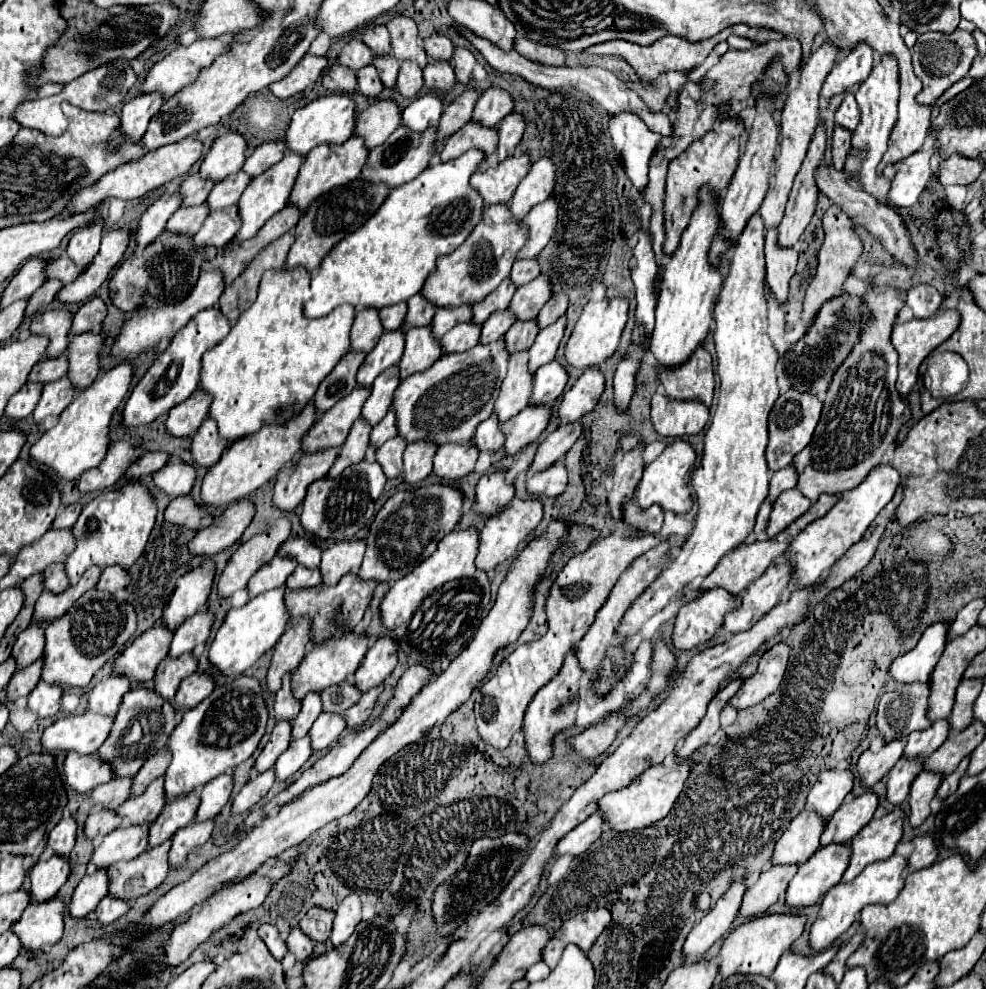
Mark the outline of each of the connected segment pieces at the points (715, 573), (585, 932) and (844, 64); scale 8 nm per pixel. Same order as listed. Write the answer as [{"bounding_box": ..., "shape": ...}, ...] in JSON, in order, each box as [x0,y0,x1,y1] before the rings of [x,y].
[{"bounding_box":[701,495,837,595],"shape":[[[821,495],[809,511],[805,511],[797,521],[793,521],[785,531],[781,531],[779,535],[775,535],[773,539],[767,539],[767,541],[757,541],[757,543],[743,543],[741,547],[737,547],[737,551],[725,555],[725,559],[721,559],[721,563],[717,563],[717,567],[711,571],[711,575],[705,577],[705,581],[701,583],[701,591],[707,591],[707,589],[713,589],[713,587],[723,587],[725,591],[729,591],[731,595],[739,595],[753,579],[761,577],[765,573],[765,569],[773,563],[773,559],[781,557],[781,551],[785,551],[789,547],[789,543],[793,541],[795,535],[799,535],[811,521],[815,519],[821,519],[829,513],[829,509],[837,503],[837,497],[835,495]]]},{"bounding_box":[541,909,611,969],"shape":[[[595,909],[595,911],[585,911],[575,917],[571,917],[559,931],[553,933],[553,939],[545,945],[541,951],[541,961],[553,969],[561,957],[561,951],[573,943],[581,947],[581,951],[589,951],[595,939],[611,925],[611,913],[607,909]]]},{"bounding_box":[819,43,873,101],"shape":[[[865,43],[857,45],[857,49],[851,49],[829,73],[819,99],[829,101],[835,95],[847,93],[853,87],[859,87],[873,69],[873,51],[871,47],[865,47]]]}]

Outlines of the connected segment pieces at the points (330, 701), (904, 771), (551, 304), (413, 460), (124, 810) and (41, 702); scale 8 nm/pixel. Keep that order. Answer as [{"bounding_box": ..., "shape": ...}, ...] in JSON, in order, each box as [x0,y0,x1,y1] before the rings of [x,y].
[{"bounding_box":[321,681,361,713],"shape":[[[349,681],[327,687],[325,691],[321,691],[321,699],[323,699],[323,711],[331,711],[331,713],[343,713],[347,711],[353,703],[357,703],[361,697],[361,691],[357,691],[357,687]]]},{"bounding_box":[887,755,923,805],"shape":[[[903,755],[889,773],[887,801],[893,805],[901,805],[907,799],[909,787],[913,783],[913,779],[921,773],[921,769],[923,769],[923,763],[909,763],[909,759],[905,759],[905,755]]]},{"bounding_box":[537,293,569,327],"shape":[[[555,293],[547,303],[545,307],[539,311],[539,317],[537,317],[537,323],[539,327],[547,327],[551,323],[555,323],[569,307],[569,297],[565,293]]]},{"bounding_box":[403,443,437,483],"shape":[[[409,443],[403,455],[405,481],[421,483],[431,473],[435,451],[437,451],[435,443]]]},{"bounding_box":[115,779,165,825],"shape":[[[155,779],[141,795],[131,797],[125,803],[121,803],[121,807],[117,807],[115,813],[121,815],[123,819],[127,819],[127,823],[131,823],[131,825],[135,825],[135,823],[147,825],[157,819],[163,805],[165,805],[163,779]]]},{"bounding_box":[27,681,63,717],"shape":[[[39,681],[37,687],[29,693],[27,701],[29,701],[29,709],[37,711],[39,717],[53,717],[59,713],[61,707],[61,695],[63,695],[63,687],[53,685],[53,683],[45,683]]]}]

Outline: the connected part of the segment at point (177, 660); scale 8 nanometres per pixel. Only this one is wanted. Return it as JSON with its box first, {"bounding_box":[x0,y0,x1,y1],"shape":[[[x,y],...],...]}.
{"bounding_box":[155,653,197,701],"shape":[[[187,653],[181,657],[165,657],[165,661],[159,663],[157,675],[155,675],[155,691],[167,699],[173,701],[173,695],[179,687],[179,683],[197,671],[197,659]]]}

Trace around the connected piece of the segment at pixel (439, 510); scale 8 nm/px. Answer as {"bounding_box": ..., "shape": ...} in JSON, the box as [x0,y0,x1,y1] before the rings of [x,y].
{"bounding_box":[357,483,463,581],"shape":[[[443,483],[421,485],[417,489],[405,489],[405,491],[393,493],[383,503],[383,507],[379,509],[379,513],[375,515],[375,519],[371,523],[369,537],[367,537],[367,553],[365,553],[365,559],[363,559],[357,575],[361,579],[375,579],[375,581],[397,581],[397,579],[409,575],[409,571],[413,571],[417,567],[417,563],[421,563],[421,559],[427,559],[437,549],[439,539],[443,535],[447,535],[449,531],[453,531],[453,527],[459,523],[461,509],[463,509],[461,489],[443,485]]]}

